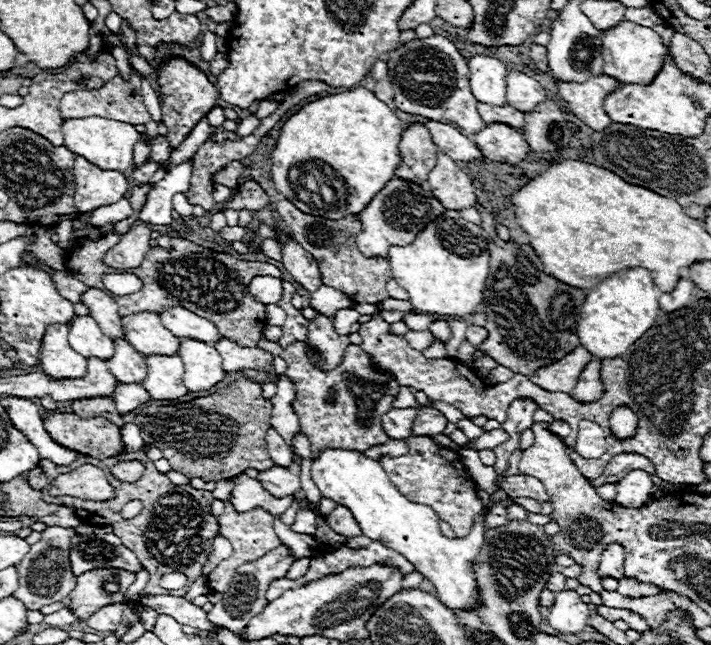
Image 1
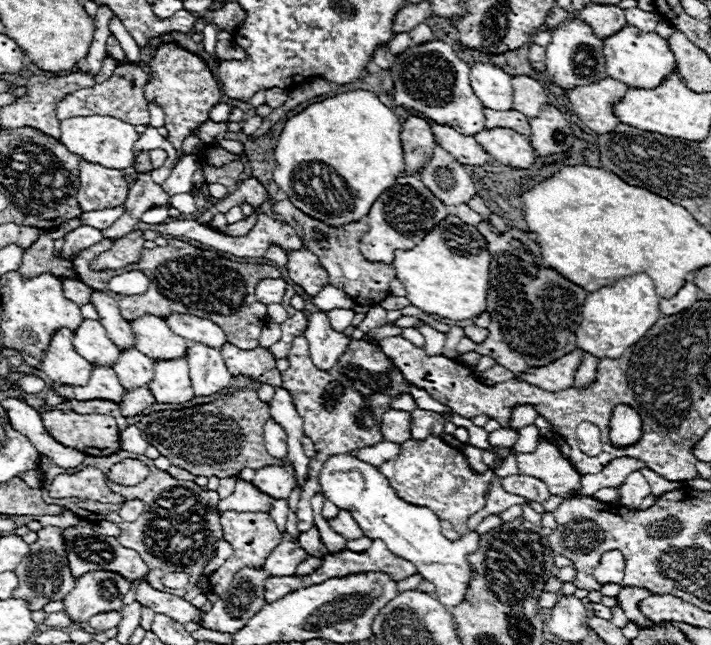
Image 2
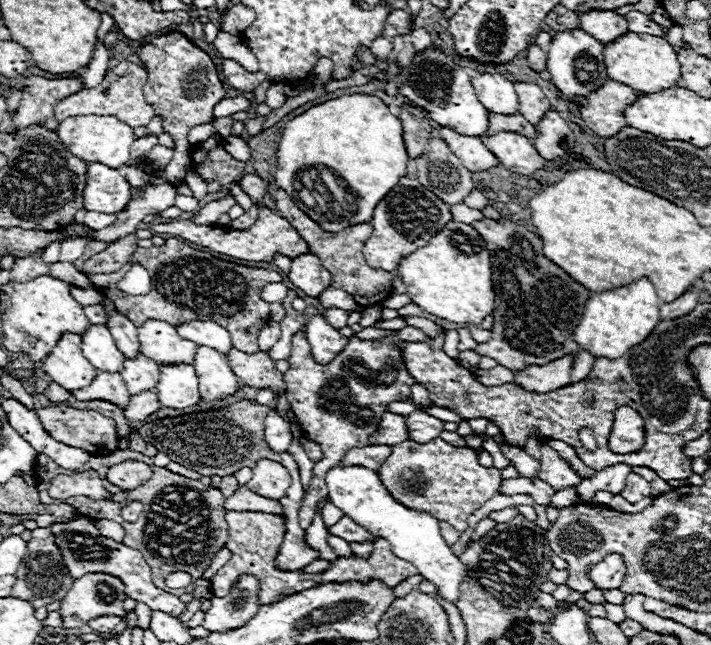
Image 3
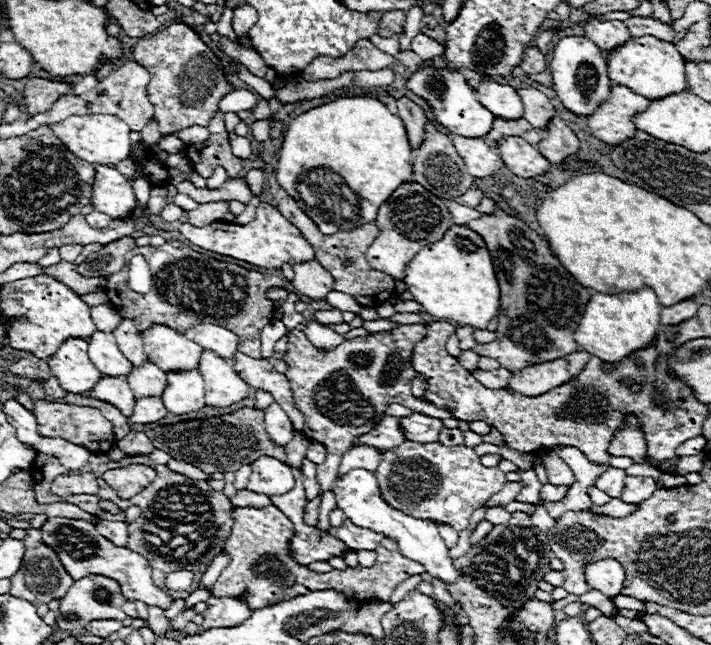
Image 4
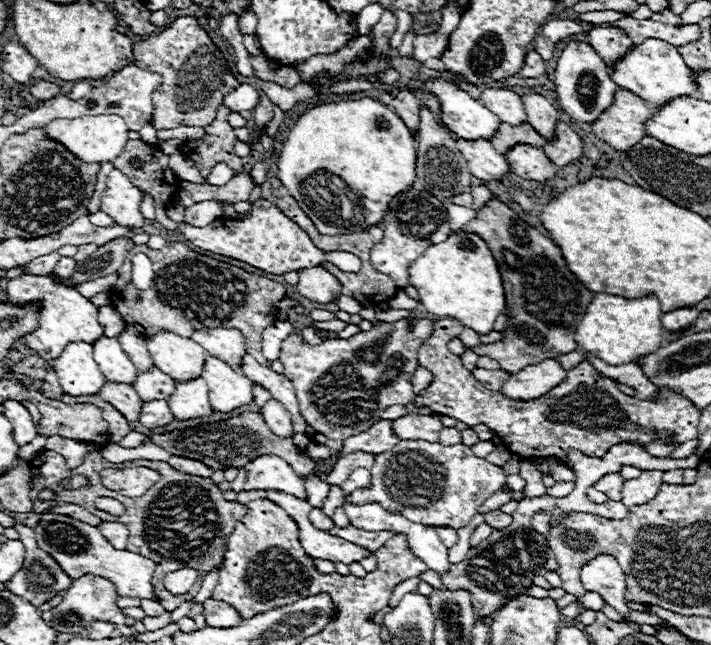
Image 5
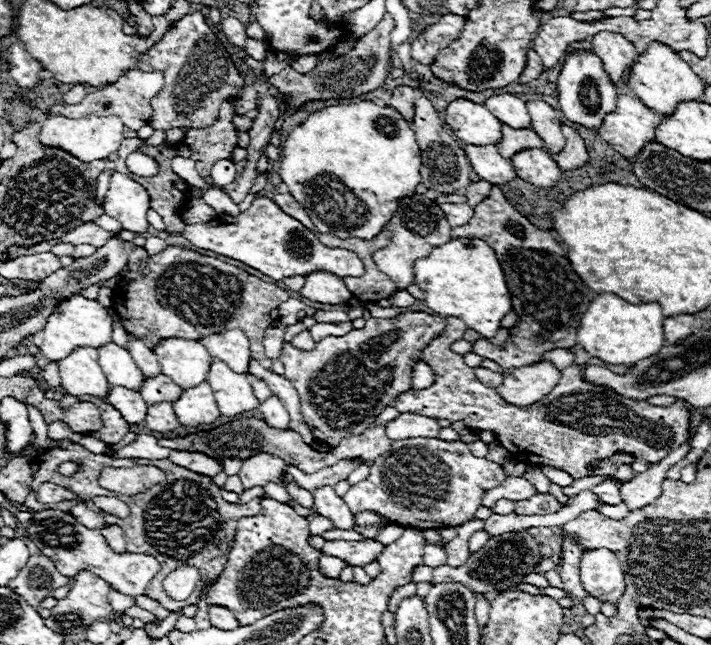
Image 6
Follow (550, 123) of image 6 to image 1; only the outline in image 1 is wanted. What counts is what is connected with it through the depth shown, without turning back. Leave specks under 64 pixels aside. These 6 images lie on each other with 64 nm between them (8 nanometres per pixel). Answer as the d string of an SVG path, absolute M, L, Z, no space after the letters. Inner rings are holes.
M508 70L506 74L506 102L524 112L524 110L534 110L538 102L544 102L546 92L540 86L538 80L532 76L518 72L518 70Z

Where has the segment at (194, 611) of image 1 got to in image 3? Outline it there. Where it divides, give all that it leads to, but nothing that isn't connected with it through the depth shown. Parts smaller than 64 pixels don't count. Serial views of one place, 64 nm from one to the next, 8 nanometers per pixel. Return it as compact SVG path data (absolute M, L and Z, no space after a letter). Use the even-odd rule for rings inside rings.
M76 518L68 524L54 524L52 526L58 548L62 550L64 562L72 574L72 578L80 578L88 572L106 572L106 574L116 574L116 578L122 578L122 582L126 582L126 592L132 600L136 602L144 602L146 606L150 606L152 610L160 610L166 612L174 618L178 618L184 610L186 604L182 604L182 600L174 594L168 594L160 588L156 588L150 580L150 566L146 564L146 560L142 558L142 554L134 548L128 548L120 542L114 542L112 538L104 538L94 530L94 522L88 518Z

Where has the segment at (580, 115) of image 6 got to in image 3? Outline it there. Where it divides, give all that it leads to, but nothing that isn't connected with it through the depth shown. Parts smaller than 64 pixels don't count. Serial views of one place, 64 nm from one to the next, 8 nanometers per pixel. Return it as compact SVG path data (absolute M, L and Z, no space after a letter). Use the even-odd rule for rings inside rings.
M582 28L554 34L548 46L548 74L550 74L550 82L562 92L566 100L572 102L574 96L578 98L586 96L588 90L594 90L602 86L602 82L606 82L608 74L606 74L602 50L604 46L596 38L592 38L588 32L584 32Z

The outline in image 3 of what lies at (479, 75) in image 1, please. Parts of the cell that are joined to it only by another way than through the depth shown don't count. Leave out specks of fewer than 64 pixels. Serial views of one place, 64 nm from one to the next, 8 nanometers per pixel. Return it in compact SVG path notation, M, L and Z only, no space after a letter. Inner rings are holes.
M484 72L472 78L472 86L476 90L478 100L486 106L488 112L518 114L518 96L514 92L514 84L502 74Z

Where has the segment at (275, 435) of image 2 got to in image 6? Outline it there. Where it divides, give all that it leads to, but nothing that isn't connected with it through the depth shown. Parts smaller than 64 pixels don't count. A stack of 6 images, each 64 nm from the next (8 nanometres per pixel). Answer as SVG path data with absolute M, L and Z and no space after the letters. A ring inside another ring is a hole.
M270 396L266 402L262 402L262 404L260 404L260 412L262 412L264 420L266 420L272 428L276 428L276 430L288 430L290 418L288 418L288 412L286 412L284 404L282 404L278 398Z

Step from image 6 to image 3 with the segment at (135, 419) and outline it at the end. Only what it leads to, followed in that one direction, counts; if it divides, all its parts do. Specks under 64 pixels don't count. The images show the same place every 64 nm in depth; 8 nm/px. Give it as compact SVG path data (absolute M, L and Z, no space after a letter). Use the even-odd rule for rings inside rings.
M98 372L94 382L82 390L70 392L78 400L94 400L102 398L106 402L114 402L116 406L126 408L126 402L130 402L130 392L126 390L126 384L122 382L118 372Z

